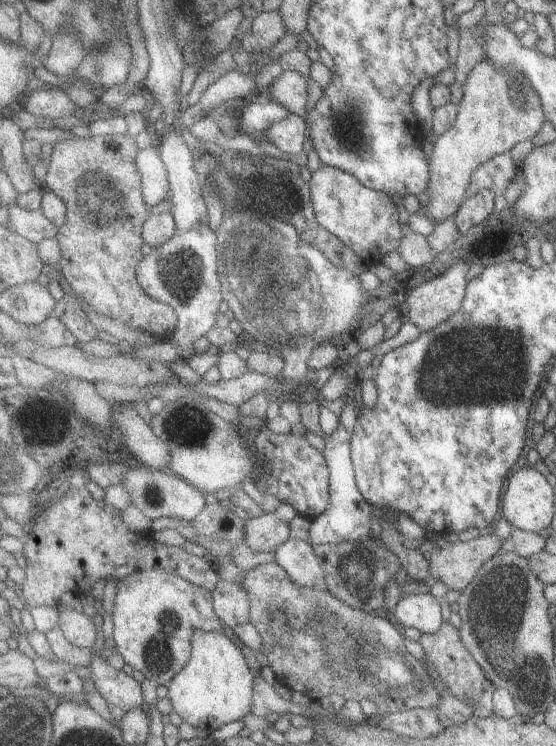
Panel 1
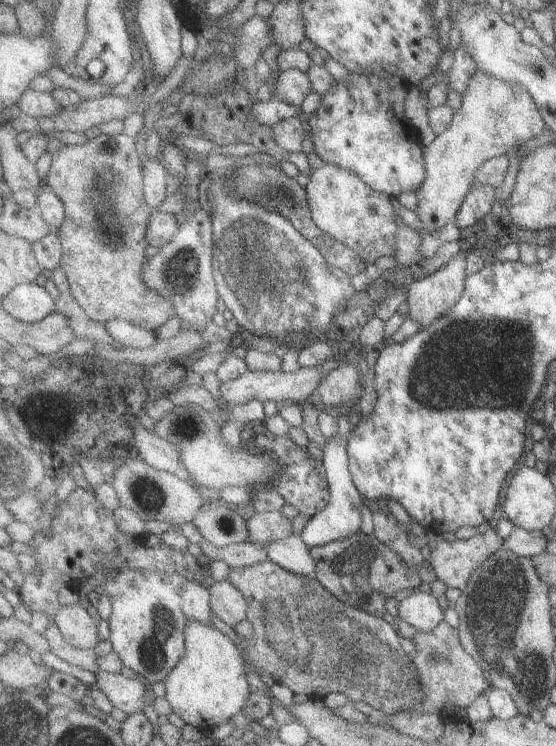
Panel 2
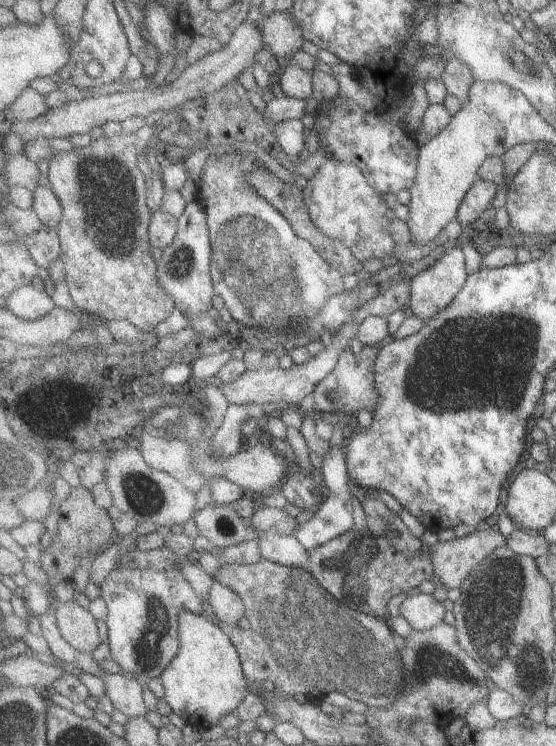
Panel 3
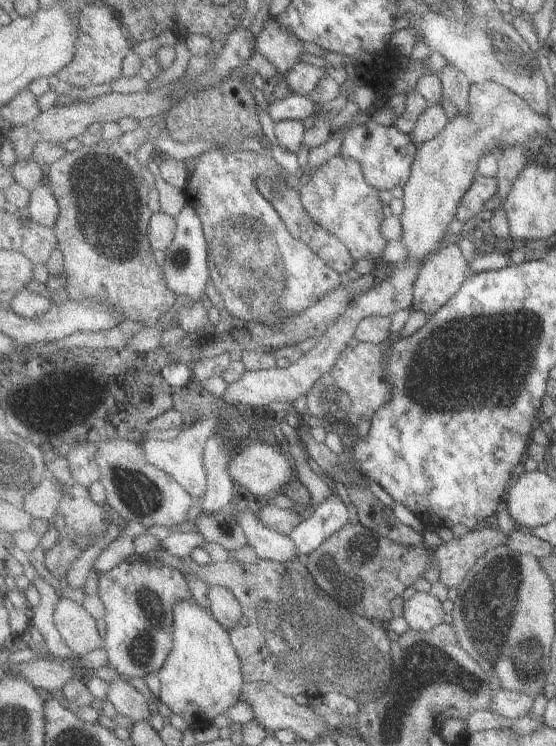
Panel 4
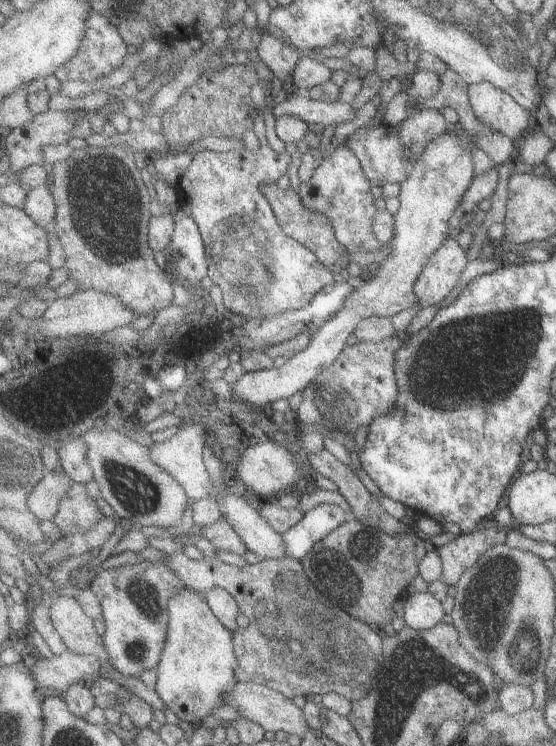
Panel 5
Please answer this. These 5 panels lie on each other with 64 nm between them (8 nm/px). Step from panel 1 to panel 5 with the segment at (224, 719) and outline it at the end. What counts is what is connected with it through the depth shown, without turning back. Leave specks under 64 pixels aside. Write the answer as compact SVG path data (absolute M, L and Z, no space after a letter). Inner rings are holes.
M183 588L169 602L169 632L167 646L157 666L157 694L165 706L183 722L199 726L213 710L225 704L223 694L233 688L237 678L239 658L235 654L233 632L215 616L211 604L193 588Z

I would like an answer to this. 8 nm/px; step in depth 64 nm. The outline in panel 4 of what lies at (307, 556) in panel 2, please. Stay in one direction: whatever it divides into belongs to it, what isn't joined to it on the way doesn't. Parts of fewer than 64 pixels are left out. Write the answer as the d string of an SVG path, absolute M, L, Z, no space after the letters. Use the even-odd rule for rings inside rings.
M241 498L233 500L229 504L229 508L233 510L237 524L245 530L249 546L255 548L255 552L259 554L261 560L275 560L275 562L299 560L297 546L293 544L293 540L289 540L289 536L285 536L273 528L267 528L261 522L259 514L249 510Z

